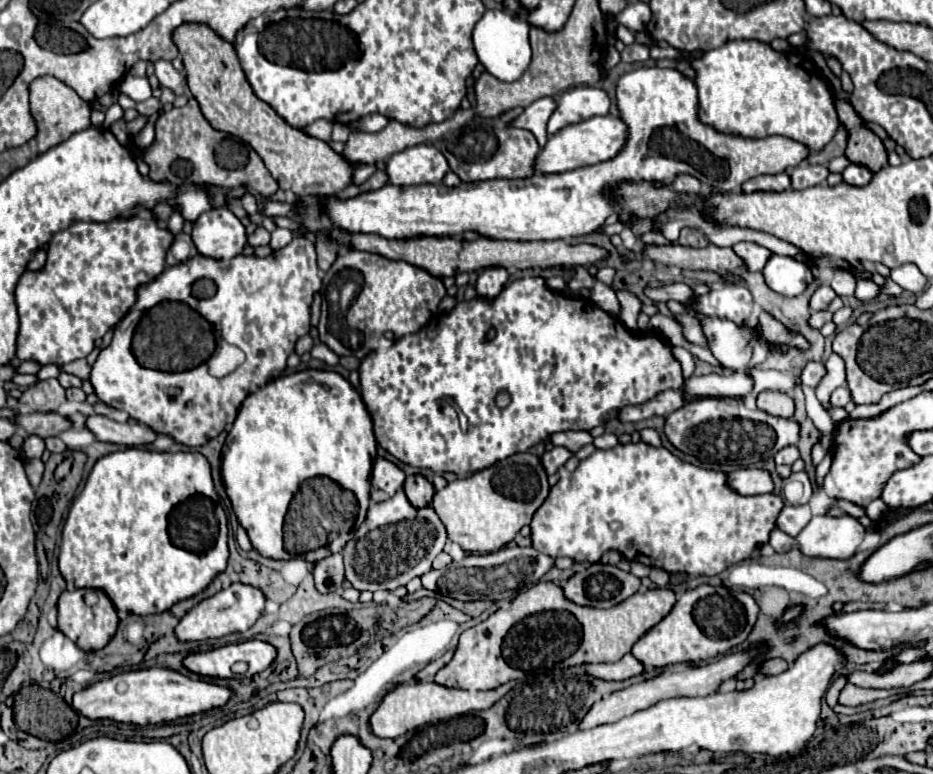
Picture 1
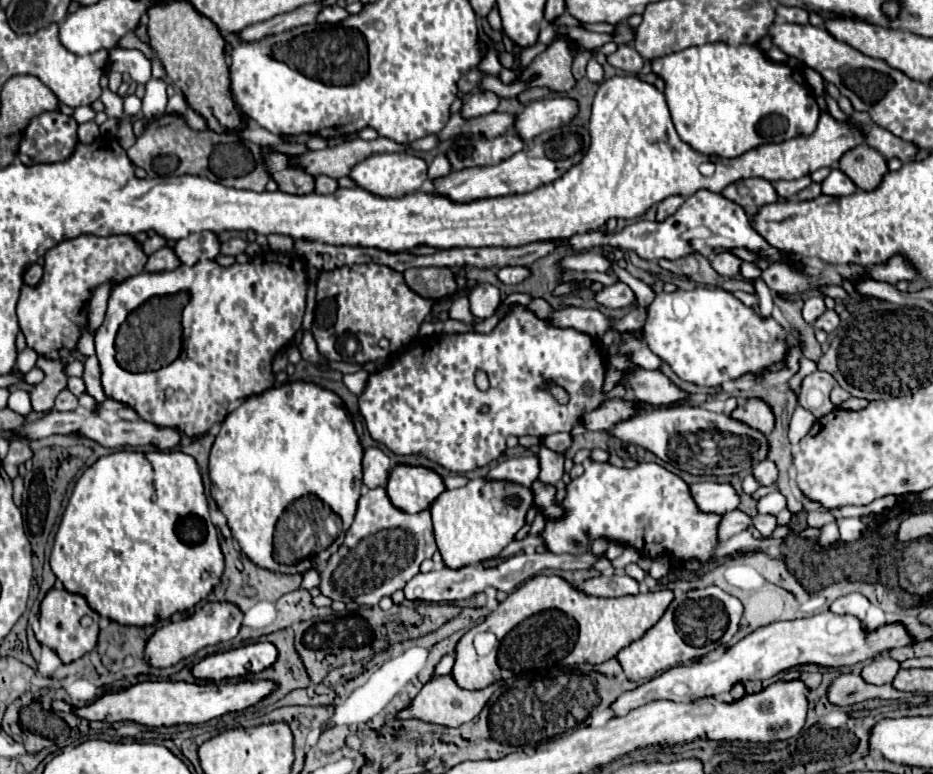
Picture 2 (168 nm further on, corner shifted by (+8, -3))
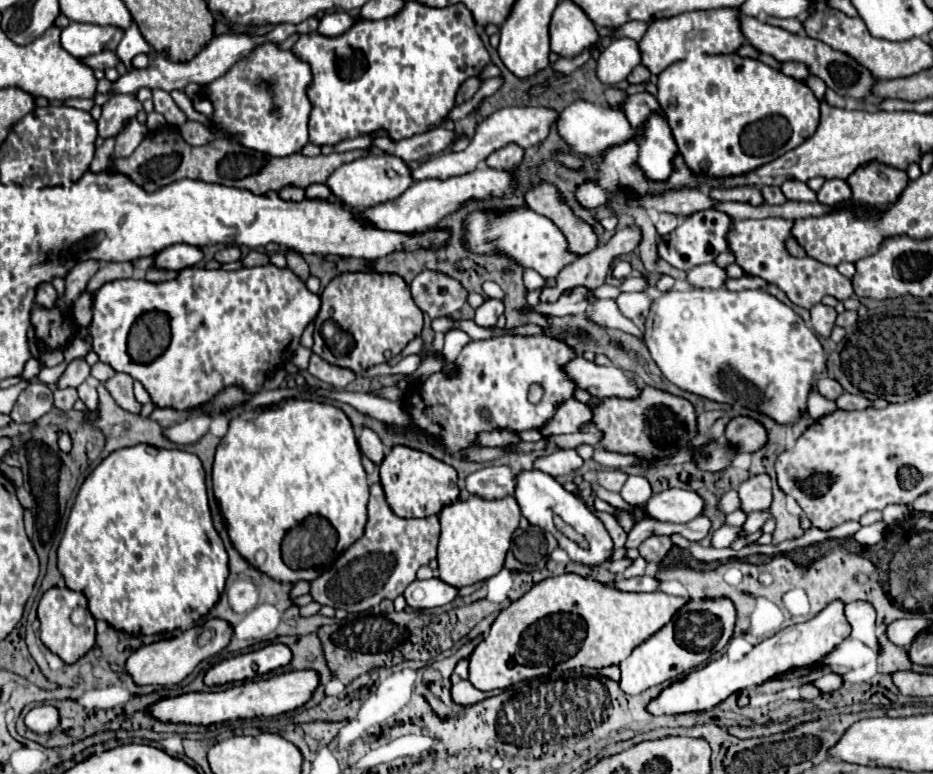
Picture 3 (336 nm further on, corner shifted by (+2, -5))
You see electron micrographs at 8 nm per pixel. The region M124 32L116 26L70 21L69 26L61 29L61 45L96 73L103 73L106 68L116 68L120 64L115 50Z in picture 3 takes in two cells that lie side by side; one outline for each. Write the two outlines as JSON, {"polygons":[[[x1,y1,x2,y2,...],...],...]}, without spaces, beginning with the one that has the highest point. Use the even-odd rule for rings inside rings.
{"polygons":[[[70,21,69,26,61,29,61,45,71,56,83,59,87,58,87,56,103,52,103,50,115,51,124,36,124,32,123,28,117,28,116,26,101,26,99,24]],[[103,50,98,54,87,56,81,59,83,64,93,68,96,73,103,73,106,68,116,68,120,64,121,59,114,50]]]}

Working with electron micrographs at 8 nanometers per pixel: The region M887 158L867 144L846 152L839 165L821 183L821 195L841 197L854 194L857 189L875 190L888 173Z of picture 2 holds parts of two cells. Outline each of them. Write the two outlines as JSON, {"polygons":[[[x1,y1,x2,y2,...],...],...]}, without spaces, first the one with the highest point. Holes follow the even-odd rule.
{"polygons":[[[861,144,846,152,839,161,839,169,860,190,875,190,888,173,887,158,867,144]],[[831,168,830,174,821,183,821,195,841,197,856,192,857,186,839,169]]]}

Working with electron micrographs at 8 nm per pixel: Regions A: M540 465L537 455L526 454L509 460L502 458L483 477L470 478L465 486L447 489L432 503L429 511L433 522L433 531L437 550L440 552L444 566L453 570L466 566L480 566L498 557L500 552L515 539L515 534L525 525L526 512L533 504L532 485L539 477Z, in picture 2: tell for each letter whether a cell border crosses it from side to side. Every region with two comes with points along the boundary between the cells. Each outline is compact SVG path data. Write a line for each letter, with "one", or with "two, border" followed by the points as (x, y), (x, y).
A: two, border (483, 477), (488, 480), (510, 481), (529, 487)

